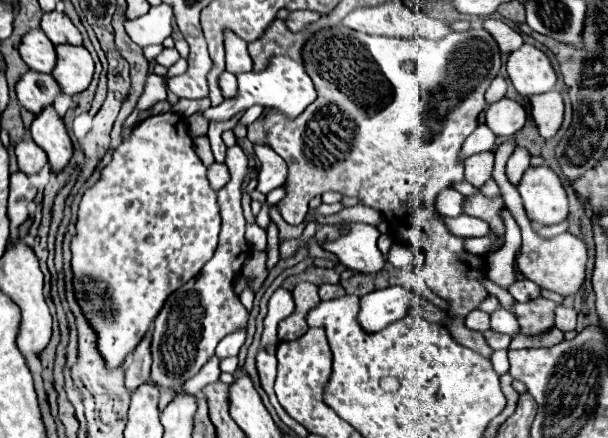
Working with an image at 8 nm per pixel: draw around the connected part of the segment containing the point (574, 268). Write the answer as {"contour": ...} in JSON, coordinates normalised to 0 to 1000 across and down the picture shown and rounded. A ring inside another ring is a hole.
{"contour":[[[832,324],[826,329],[819,342],[816,342],[816,374],[813,374],[813,411],[816,420],[822,425],[822,443],[829,447],[829,461],[832,461],[832,475],[842,479],[845,489],[845,502],[849,511],[855,516],[859,525],[859,566],[855,566],[855,580],[849,589],[849,603],[852,603],[852,616],[875,644],[882,644],[888,658],[898,658],[898,662],[908,662],[914,671],[924,671],[924,676],[934,676],[934,671],[944,671],[954,662],[954,653],[961,648],[961,616],[964,616],[964,562],[954,543],[941,539],[938,530],[928,530],[921,539],[911,539],[911,543],[888,543],[875,516],[872,516],[872,502],[862,484],[862,470],[859,470],[859,457],[855,457],[855,443],[852,434],[836,416],[832,397],[829,397],[829,379],[832,379],[832,365],[839,361],[839,352],[845,347],[845,329],[842,324]]]}

